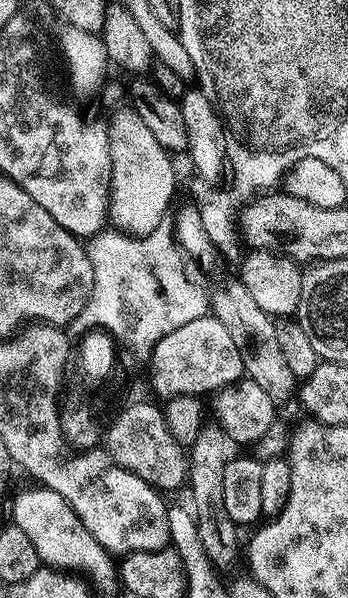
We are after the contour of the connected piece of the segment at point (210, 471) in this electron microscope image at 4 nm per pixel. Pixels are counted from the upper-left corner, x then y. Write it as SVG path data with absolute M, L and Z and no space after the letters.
M218 424L205 425L203 432L194 440L187 451L188 480L186 490L192 493L191 509L197 524L198 536L202 547L217 571L224 572L236 562L236 533L238 527L226 513L226 504L222 504L222 472L230 460L241 457L241 443L230 440Z

